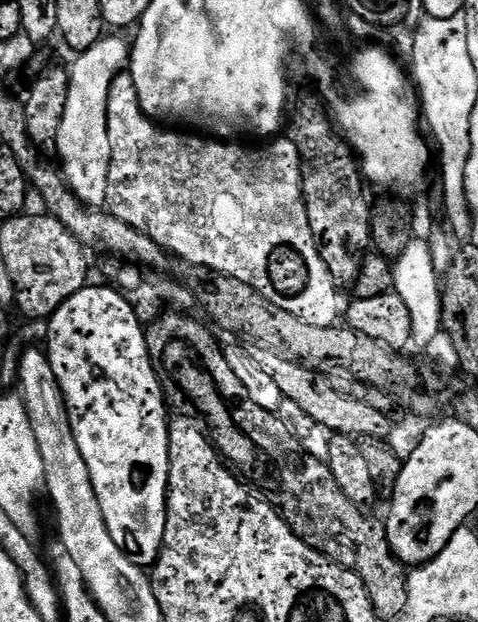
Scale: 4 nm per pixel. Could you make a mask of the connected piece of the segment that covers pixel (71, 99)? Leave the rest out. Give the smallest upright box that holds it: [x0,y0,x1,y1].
[56,33,131,207]

